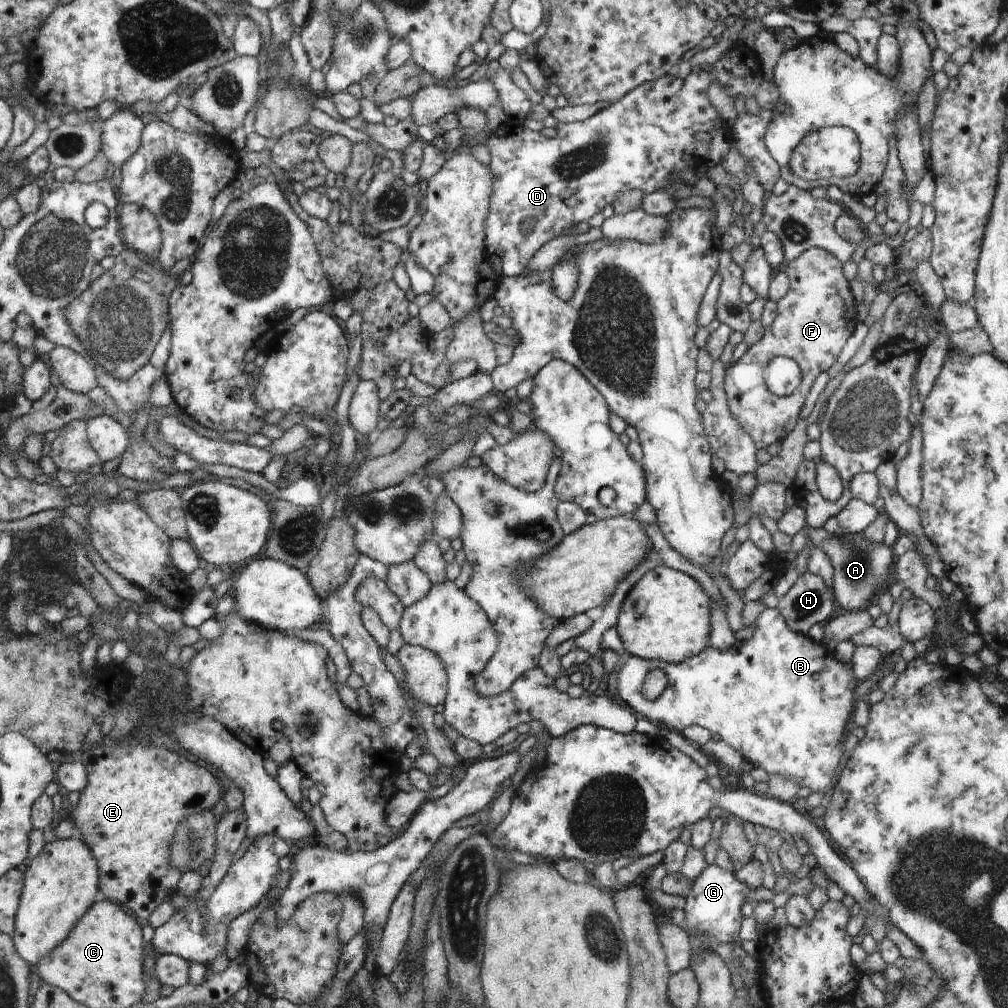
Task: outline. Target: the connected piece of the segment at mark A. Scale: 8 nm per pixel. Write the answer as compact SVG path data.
M811 527L809 535L810 544L822 549L830 559L833 566L833 582L831 591L833 598L846 610L847 613L857 613L867 610L870 602L875 601L880 593L882 580L888 578L892 564L896 562L892 546L866 540L863 532L849 534L849 537L840 537L830 533L824 527Z

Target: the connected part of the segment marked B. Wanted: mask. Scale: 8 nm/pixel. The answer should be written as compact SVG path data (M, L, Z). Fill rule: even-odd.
M766 607L752 627L755 632L752 640L736 642L724 650L709 644L700 654L678 664L629 655L618 674L618 694L633 712L640 712L668 730L679 732L692 725L706 727L738 750L754 767L761 766L770 775L791 778L799 788L806 786L812 793L826 793L832 786L834 771L844 752L847 738L844 728L850 714L854 714L852 699L858 691L851 662L838 661L822 641L815 642L807 635L790 630L777 608ZM655 668L666 673L668 684L655 701L650 701L643 695L641 686L646 675Z

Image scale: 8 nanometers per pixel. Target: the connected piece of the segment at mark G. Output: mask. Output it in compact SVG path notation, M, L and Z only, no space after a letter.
M718 864L708 865L702 874L693 880L693 887L686 897L685 906L685 926L682 927L689 932L708 932L714 936L718 943L734 943L739 939L738 933L740 923L745 913L748 911L744 906L744 898L750 894L751 889L746 883L740 882L734 873L725 871Z

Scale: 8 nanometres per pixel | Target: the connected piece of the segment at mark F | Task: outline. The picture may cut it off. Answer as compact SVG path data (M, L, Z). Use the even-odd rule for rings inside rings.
M812 247L802 252L798 258L786 261L783 269L789 278L789 289L777 302L777 314L773 323L765 329L762 338L756 344L749 346L749 349L725 370L723 389L728 408L742 430L750 435L757 450L768 448L775 440L782 441L794 430L812 383L822 372L830 370L832 364L836 364L840 350L846 344L846 340L854 334L857 323L861 321L861 312L855 304L849 281L842 273L842 263L833 254L823 248ZM776 357L795 360L802 371L799 388L787 397L772 396L765 385L763 372L766 365Z

